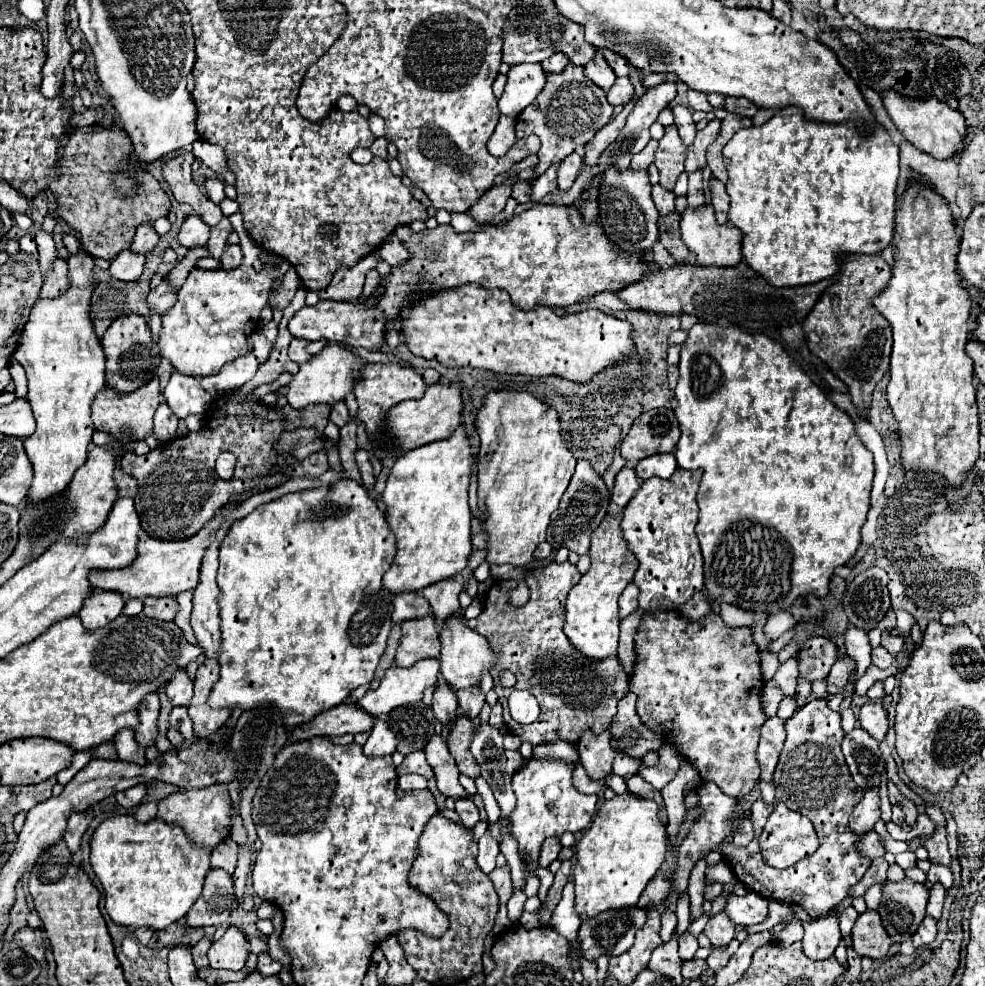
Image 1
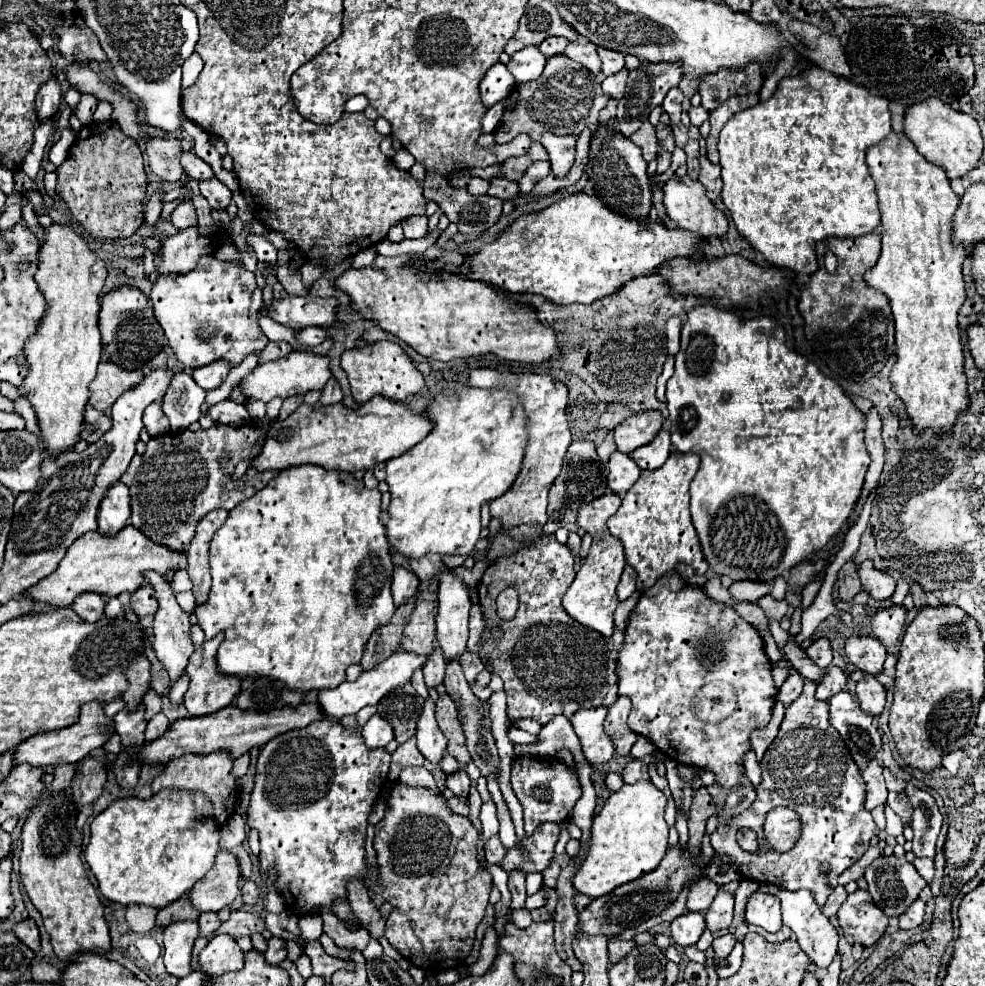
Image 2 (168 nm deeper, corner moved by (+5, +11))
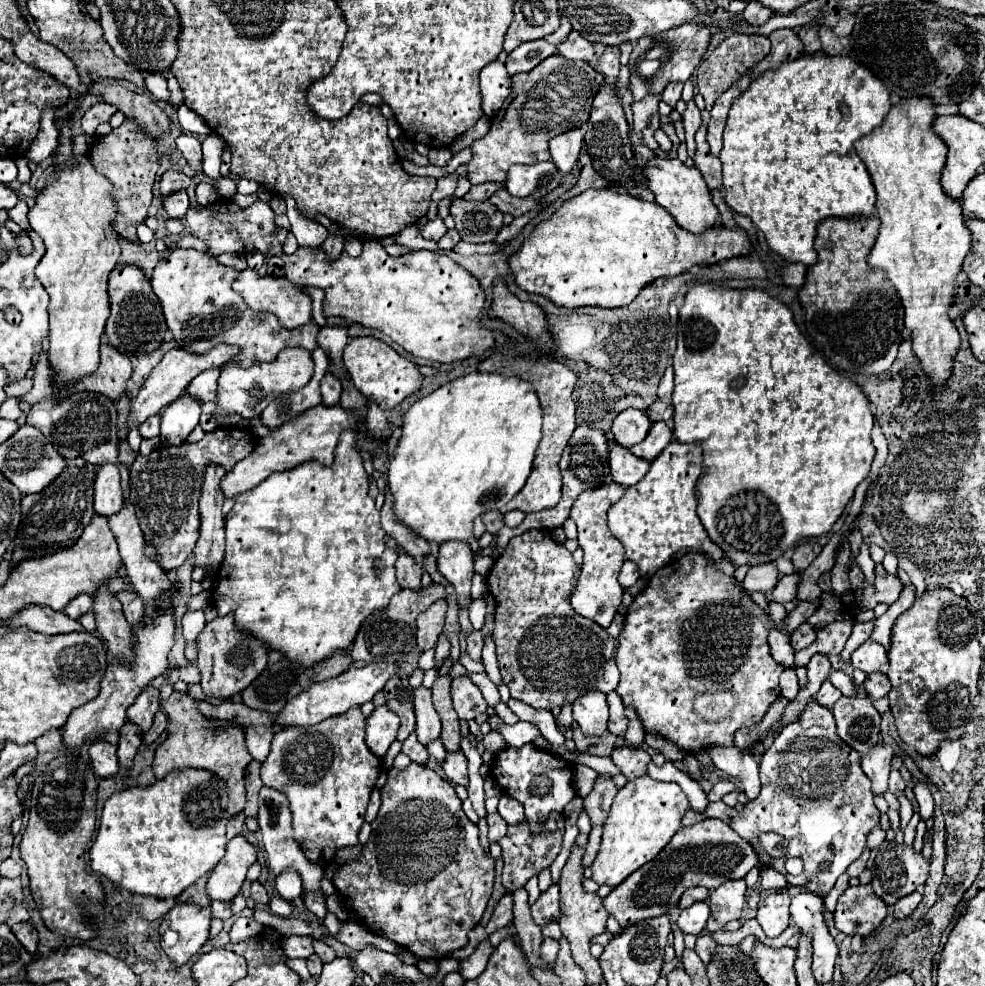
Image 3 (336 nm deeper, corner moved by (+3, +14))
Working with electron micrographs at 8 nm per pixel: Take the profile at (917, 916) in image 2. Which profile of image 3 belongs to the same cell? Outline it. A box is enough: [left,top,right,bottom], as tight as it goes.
[894,891,922,919]

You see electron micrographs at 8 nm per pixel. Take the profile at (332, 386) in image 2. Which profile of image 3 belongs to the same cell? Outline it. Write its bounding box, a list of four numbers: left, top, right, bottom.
[322,373,342,405]

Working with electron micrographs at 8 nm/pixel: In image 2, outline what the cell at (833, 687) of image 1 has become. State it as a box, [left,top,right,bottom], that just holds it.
[816,666,846,700]

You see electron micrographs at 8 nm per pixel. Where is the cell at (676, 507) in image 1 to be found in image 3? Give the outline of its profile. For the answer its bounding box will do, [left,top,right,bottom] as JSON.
[608,441,722,579]

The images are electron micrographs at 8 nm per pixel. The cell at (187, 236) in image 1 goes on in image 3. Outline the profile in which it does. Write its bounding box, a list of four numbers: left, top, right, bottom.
[164,191,190,219]

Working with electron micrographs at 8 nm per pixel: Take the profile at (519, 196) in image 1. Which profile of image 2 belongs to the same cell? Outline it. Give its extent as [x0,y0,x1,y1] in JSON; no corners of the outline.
[486,178,520,200]

